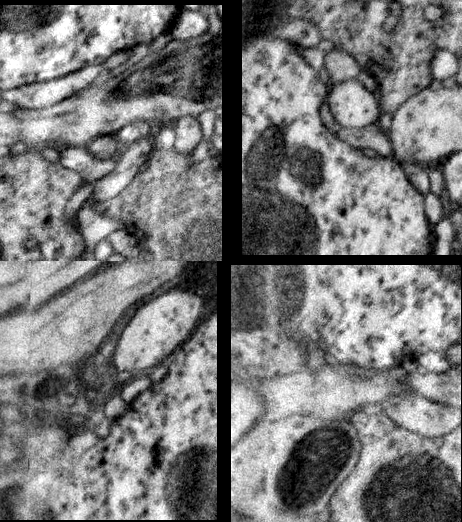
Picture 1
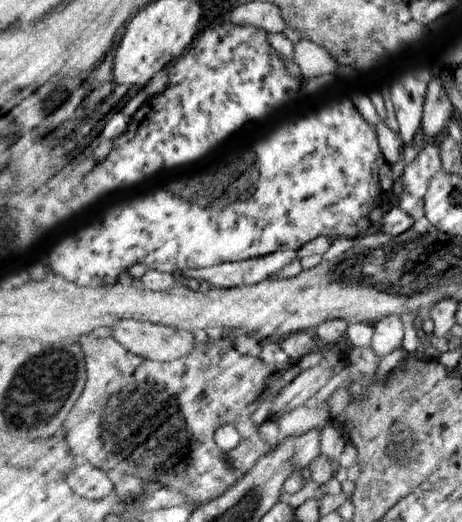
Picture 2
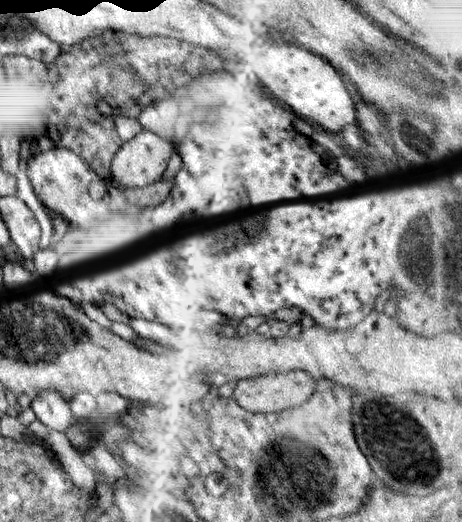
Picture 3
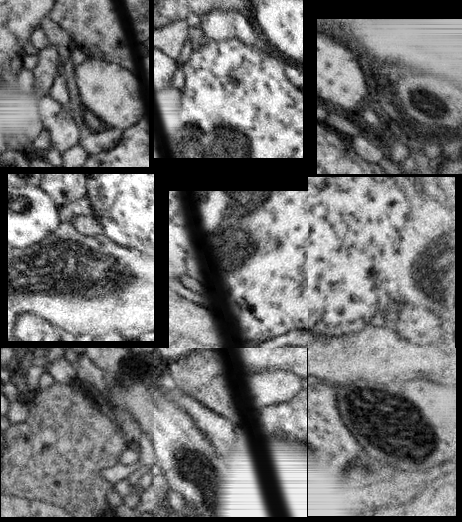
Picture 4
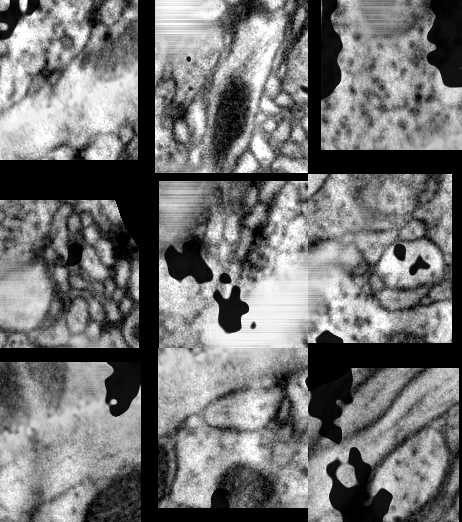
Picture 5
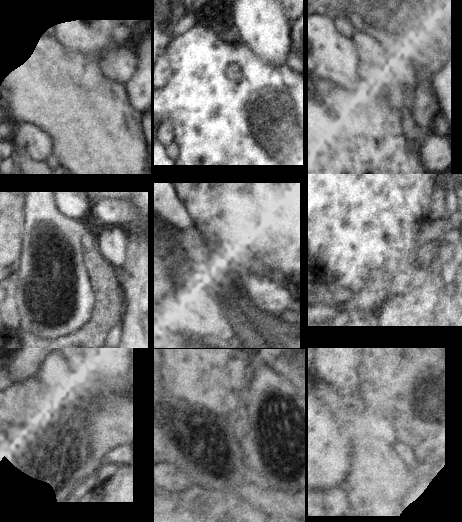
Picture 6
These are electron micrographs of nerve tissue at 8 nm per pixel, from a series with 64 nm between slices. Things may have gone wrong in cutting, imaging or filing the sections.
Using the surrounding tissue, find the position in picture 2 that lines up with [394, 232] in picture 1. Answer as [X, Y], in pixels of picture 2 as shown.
[335, 168]

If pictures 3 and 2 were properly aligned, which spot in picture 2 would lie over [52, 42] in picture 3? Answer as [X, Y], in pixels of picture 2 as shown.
[423, 0]

